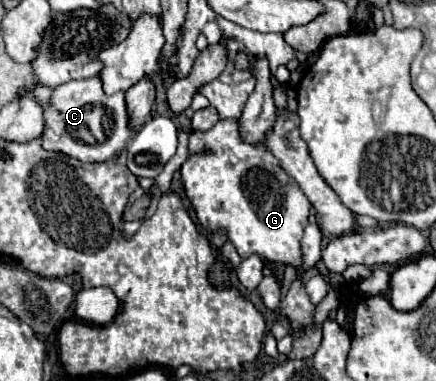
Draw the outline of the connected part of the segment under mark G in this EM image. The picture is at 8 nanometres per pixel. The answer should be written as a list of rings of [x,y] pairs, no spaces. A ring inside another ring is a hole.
[[[234,119],[218,121],[210,131],[192,131],[188,149],[190,149],[190,157],[182,165],[182,179],[184,179],[186,195],[196,209],[198,223],[208,233],[216,229],[226,231],[228,241],[234,243],[240,257],[248,257],[254,251],[264,261],[280,261],[280,263],[298,267],[302,257],[300,239],[302,239],[304,227],[308,225],[308,215],[312,205],[308,197],[302,193],[302,189],[298,189],[298,183],[282,169],[280,161],[264,147],[254,147],[244,143],[238,133],[238,121]],[[206,149],[210,149],[210,153],[200,155]]]

